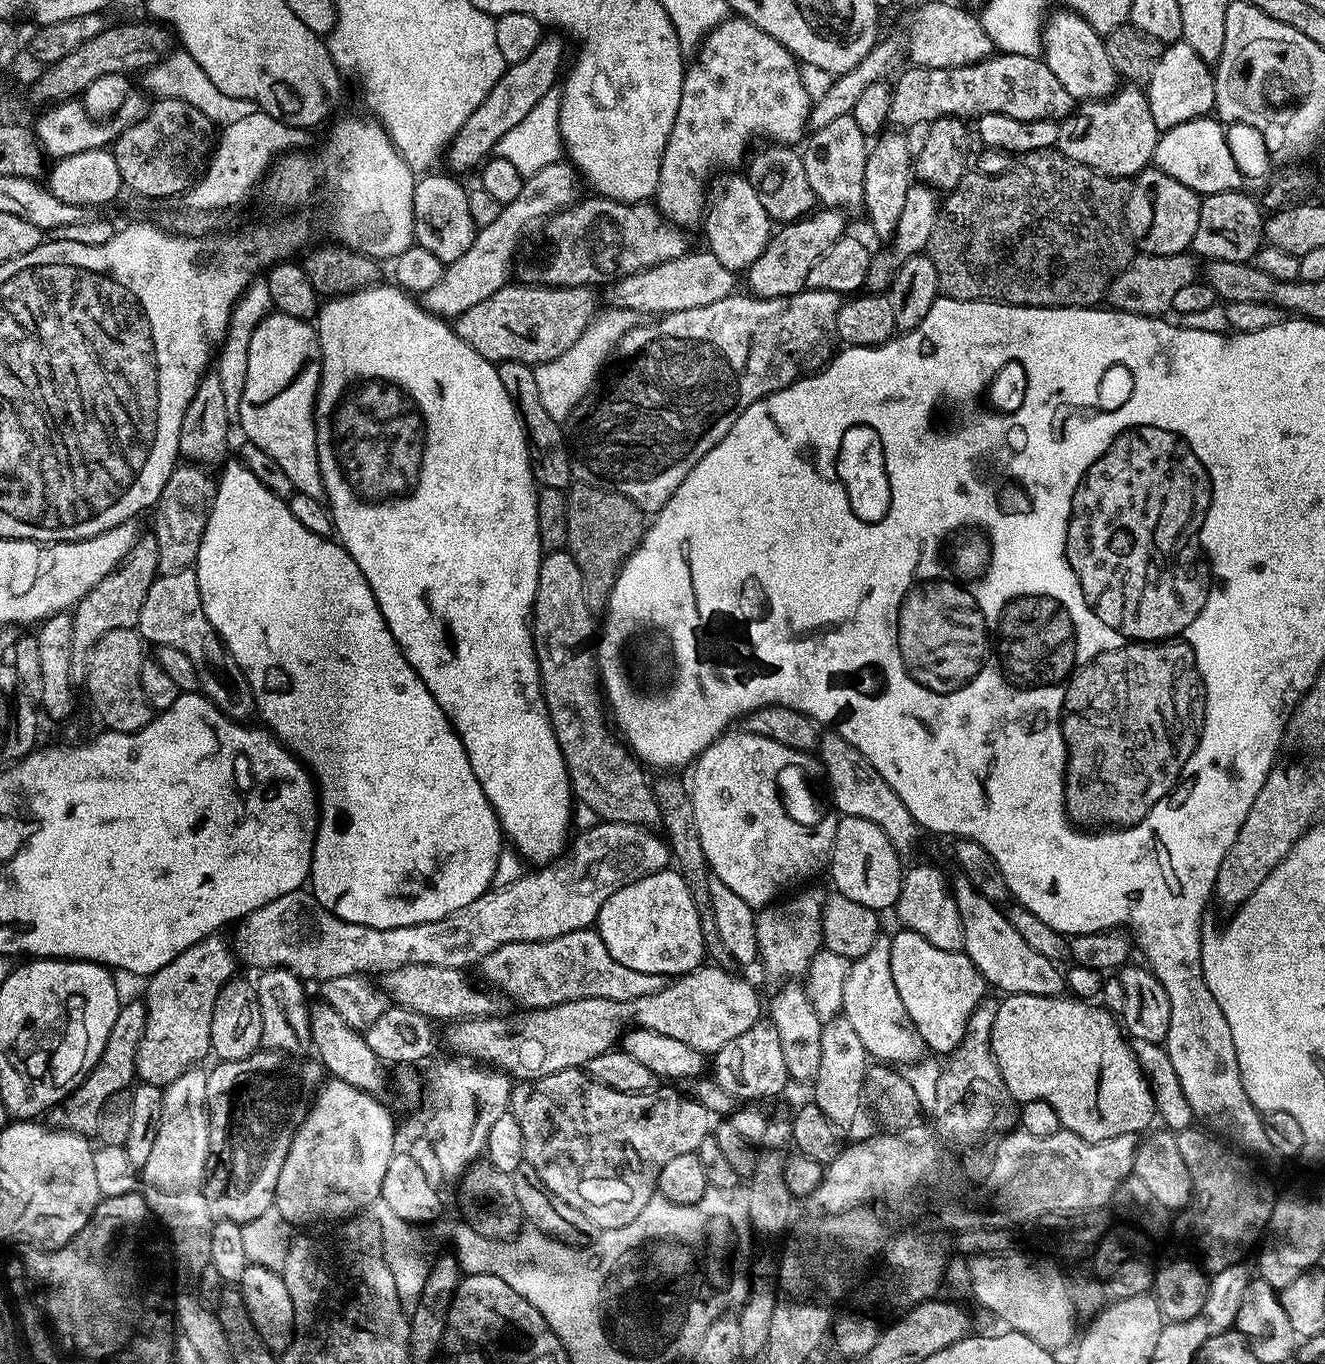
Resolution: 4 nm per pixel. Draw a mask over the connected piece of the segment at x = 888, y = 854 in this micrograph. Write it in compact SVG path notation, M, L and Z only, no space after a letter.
M840 816L830 857L832 884L836 887L833 889L839 895L850 898L850 902L859 902L877 914L883 913L883 908L895 909L905 874L905 869L900 868L900 860L901 853L896 851L890 838L882 834L882 829L874 826L874 822L866 822L866 818Z

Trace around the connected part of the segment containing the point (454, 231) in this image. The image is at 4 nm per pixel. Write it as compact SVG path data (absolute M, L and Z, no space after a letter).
M424 174L416 181L414 190L414 234L415 243L422 245L434 258L444 265L453 264L462 254L470 250L478 231L475 222L470 218L469 189L459 184L457 177L432 176Z

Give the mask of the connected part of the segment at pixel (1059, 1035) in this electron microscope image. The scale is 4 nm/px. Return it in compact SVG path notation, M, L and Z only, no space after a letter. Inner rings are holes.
M1038 994L1005 995L1000 1000L998 1018L994 1018L994 1026L992 1027L992 1056L996 1059L1002 1082L1006 1082L1006 1090L1013 1101L1034 1102L1035 1100L1041 1100L1042 1102L1050 1102L1050 1106L1054 1106L1054 1114L1058 1114L1061 1129L1065 1132L1078 1134L1078 1138L1089 1140L1092 1144L1102 1142L1106 1138L1118 1138L1118 1134L1143 1133L1149 1127L1147 1124L1151 1120L1155 1121L1157 1119L1152 1088L1144 1077L1144 1071L1140 1069L1140 1063L1137 1062L1136 1055L1133 1054L1117 1017L1103 1006L1097 1006L1095 1003L1086 1000L1077 1000L1068 994L1059 996L1039 996Z

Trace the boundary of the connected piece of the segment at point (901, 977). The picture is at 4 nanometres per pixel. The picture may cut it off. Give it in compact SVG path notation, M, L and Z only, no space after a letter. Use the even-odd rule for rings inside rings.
M900 930L897 936L891 937L891 942L890 974L894 974L894 986L898 986L902 1006L906 1006L906 1014L910 1014L910 1022L914 1022L918 1034L923 1038L925 1049L932 1051L933 1048L939 1054L953 1052L958 1042L962 1042L962 1034L966 1034L966 1022L970 1022L970 1014L974 1014L978 1002L985 999L984 976L964 951L938 950L938 946L930 946L922 934Z

